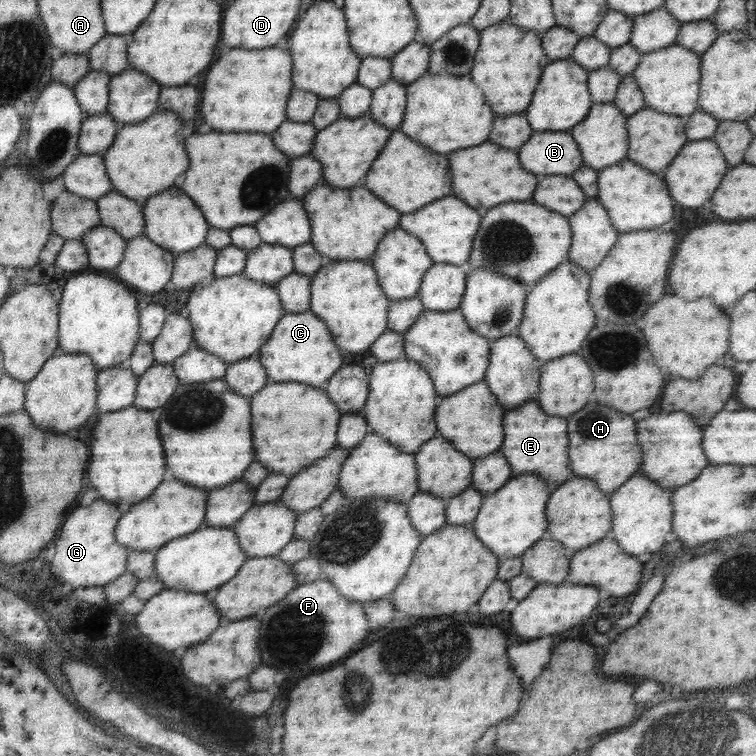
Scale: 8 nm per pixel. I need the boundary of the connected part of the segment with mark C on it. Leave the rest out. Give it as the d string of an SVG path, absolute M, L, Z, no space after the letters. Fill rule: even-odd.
M312 311L285 313L256 356L267 372L269 383L300 383L324 388L322 384L344 365L342 353L332 339L328 326Z

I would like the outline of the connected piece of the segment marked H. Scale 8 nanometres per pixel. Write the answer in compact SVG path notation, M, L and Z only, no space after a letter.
M590 398L578 412L573 412L567 417L567 428L570 440L568 446L570 468L577 477L593 480L602 492L611 494L638 473L643 461L641 446L636 440L636 422L628 414L618 412Z

